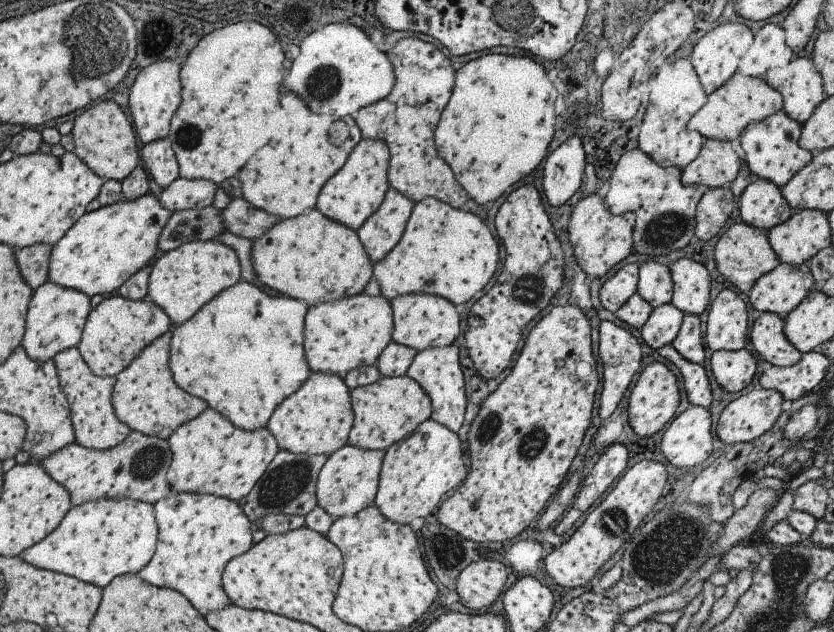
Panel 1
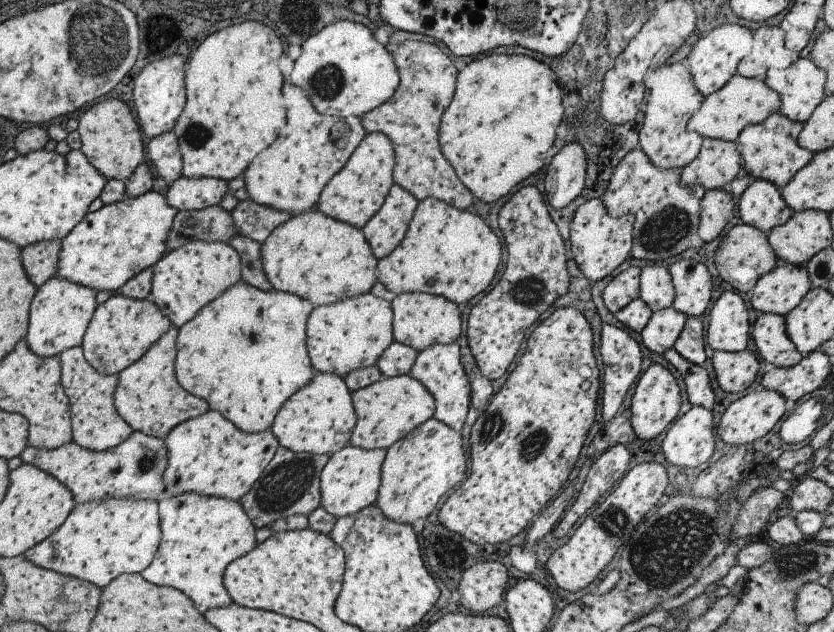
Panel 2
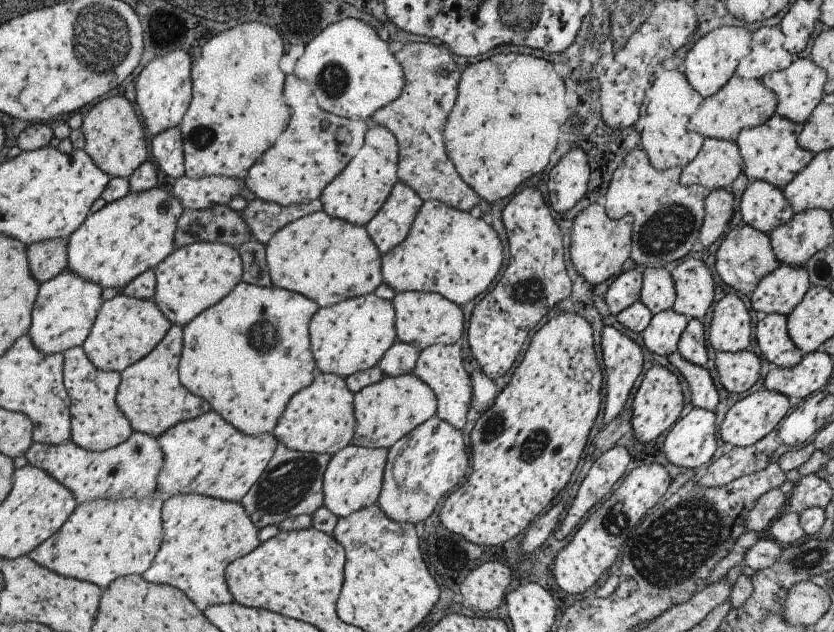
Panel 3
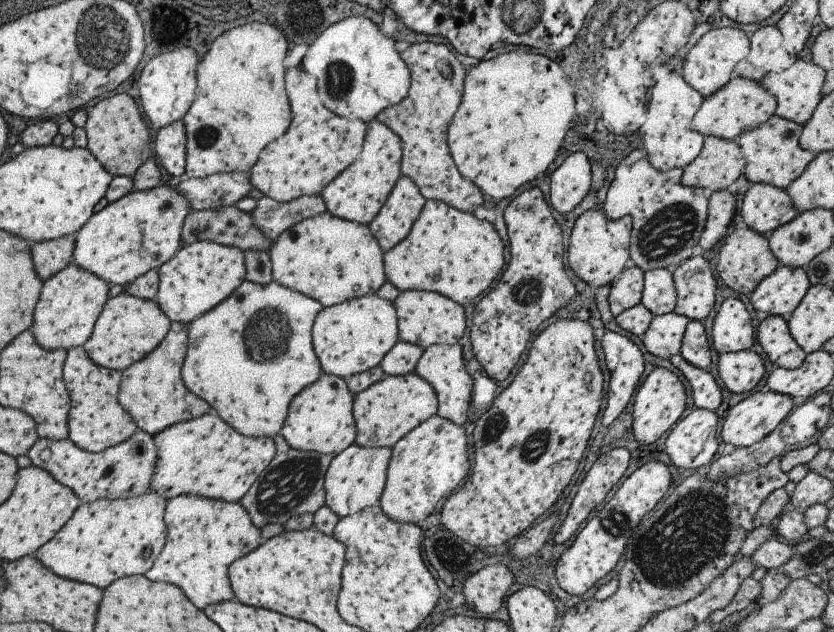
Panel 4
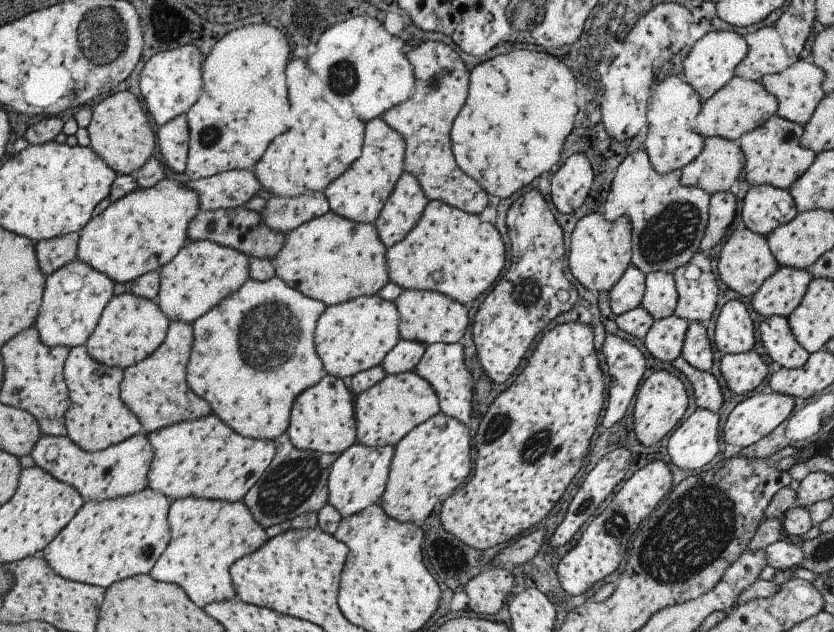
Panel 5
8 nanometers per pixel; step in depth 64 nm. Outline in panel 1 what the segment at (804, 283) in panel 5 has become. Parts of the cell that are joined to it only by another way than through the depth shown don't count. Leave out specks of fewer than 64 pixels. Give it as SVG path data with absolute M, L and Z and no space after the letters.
M780 263L774 270L763 274L755 282L755 285L750 289L750 294L748 294L748 300L756 310L763 313L774 313L784 319L814 288L815 280L807 263L798 266Z

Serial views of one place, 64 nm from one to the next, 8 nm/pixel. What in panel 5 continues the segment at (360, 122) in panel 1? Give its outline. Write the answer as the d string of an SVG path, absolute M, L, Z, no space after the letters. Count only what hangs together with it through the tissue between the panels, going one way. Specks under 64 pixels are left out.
M426 41L407 54L415 76L411 97L387 110L382 118L403 137L406 143L404 170L419 178L429 200L441 200L450 206L477 215L492 200L489 194L469 177L456 162L451 149L451 128L468 96L471 72L460 56L442 41Z

